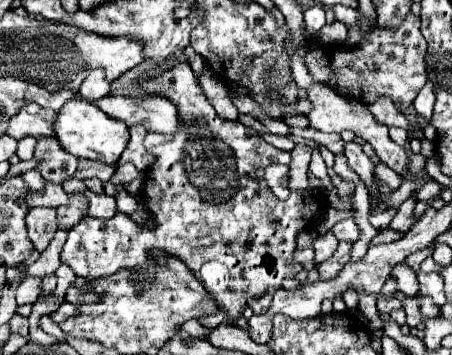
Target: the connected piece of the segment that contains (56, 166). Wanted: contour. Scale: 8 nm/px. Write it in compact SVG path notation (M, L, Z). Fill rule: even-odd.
M55 136L51 138L39 138L35 148L37 166L35 170L51 182L61 184L65 178L71 178L77 170L77 158L67 154L59 142L55 142Z

